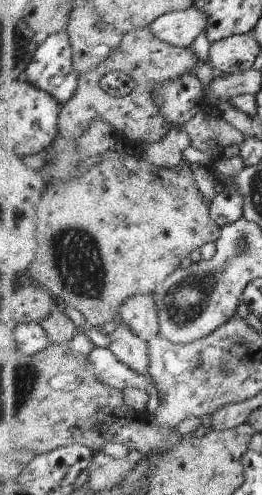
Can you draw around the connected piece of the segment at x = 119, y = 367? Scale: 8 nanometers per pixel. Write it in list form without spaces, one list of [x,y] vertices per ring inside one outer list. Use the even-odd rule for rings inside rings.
[[[95,347],[88,355],[88,359],[93,373],[97,373],[99,379],[107,385],[120,390],[137,388],[149,391],[152,397],[150,412],[157,415],[161,407],[161,391],[151,373],[145,375],[137,373],[135,369],[121,361],[111,348]]]

